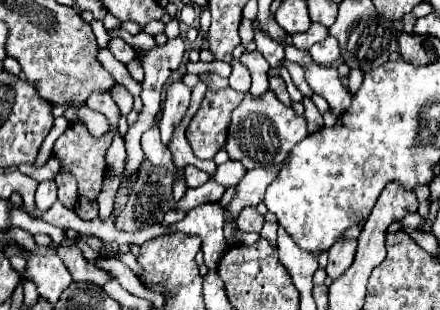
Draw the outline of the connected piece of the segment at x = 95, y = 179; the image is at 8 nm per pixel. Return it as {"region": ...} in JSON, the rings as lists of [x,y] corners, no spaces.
{"region":[[[74,120],[66,128],[66,132],[54,142],[54,156],[60,160],[60,168],[68,170],[76,178],[76,182],[78,182],[78,196],[88,198],[88,200],[96,200],[96,196],[100,194],[102,182],[104,182],[106,174],[108,174],[108,166],[104,162],[104,156],[106,156],[106,136],[94,138],[80,120]]]}

